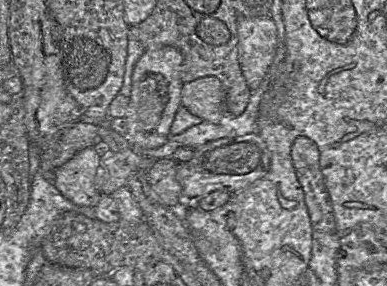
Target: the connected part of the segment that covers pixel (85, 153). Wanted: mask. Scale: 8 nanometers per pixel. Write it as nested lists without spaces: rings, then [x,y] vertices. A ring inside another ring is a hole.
[[[87,147],[56,168],[54,185],[77,206],[95,207],[101,197],[97,188],[101,149]]]

